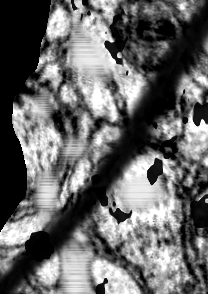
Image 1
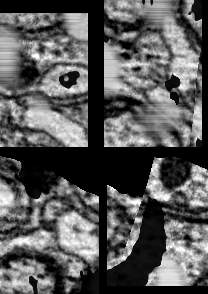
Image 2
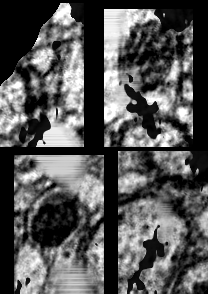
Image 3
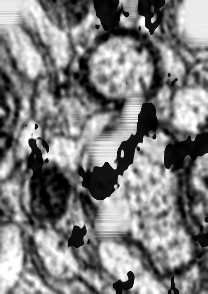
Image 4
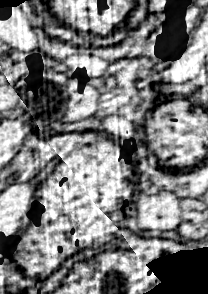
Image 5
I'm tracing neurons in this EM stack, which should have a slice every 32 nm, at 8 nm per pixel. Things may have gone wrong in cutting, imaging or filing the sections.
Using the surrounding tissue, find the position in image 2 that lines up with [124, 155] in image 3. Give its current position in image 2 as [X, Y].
[146, 42]

